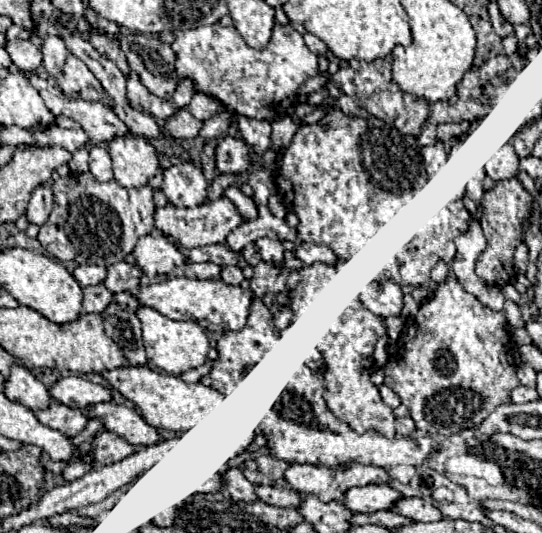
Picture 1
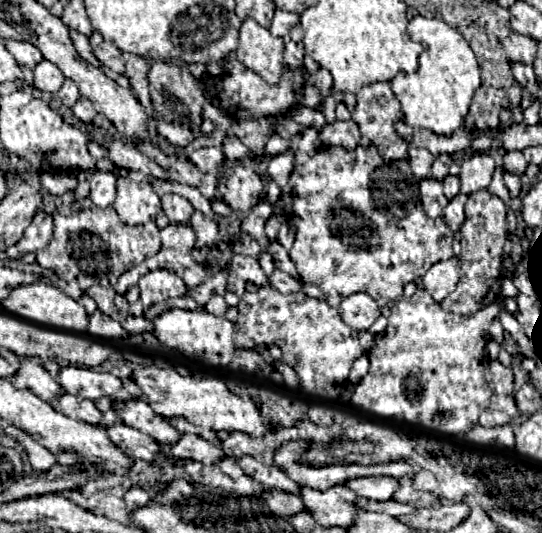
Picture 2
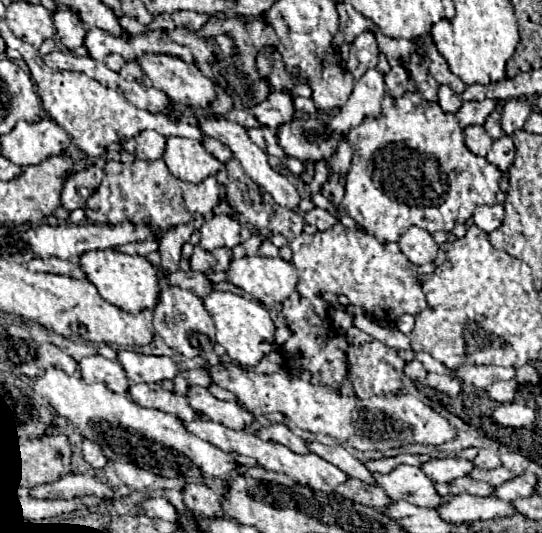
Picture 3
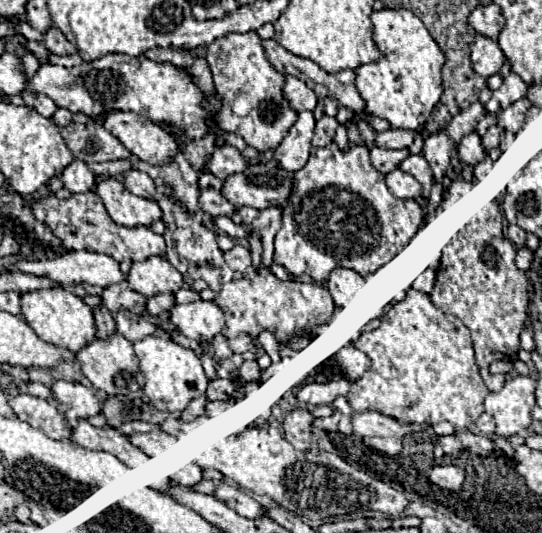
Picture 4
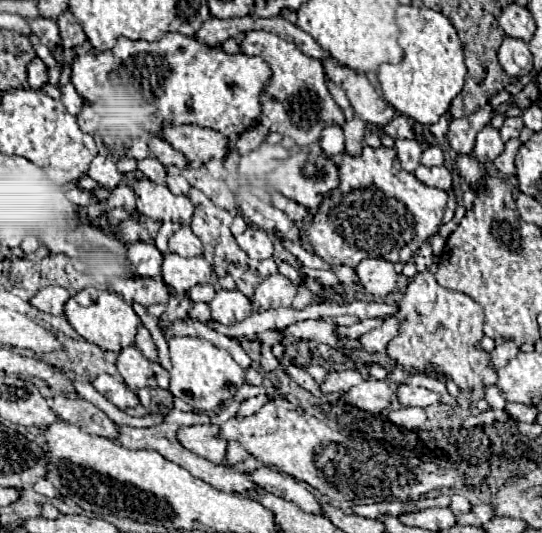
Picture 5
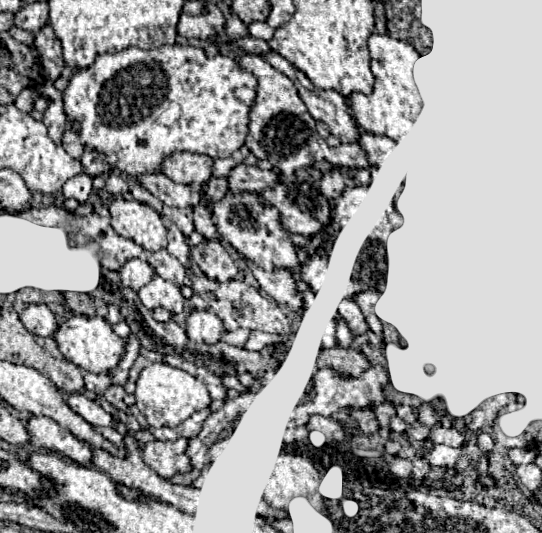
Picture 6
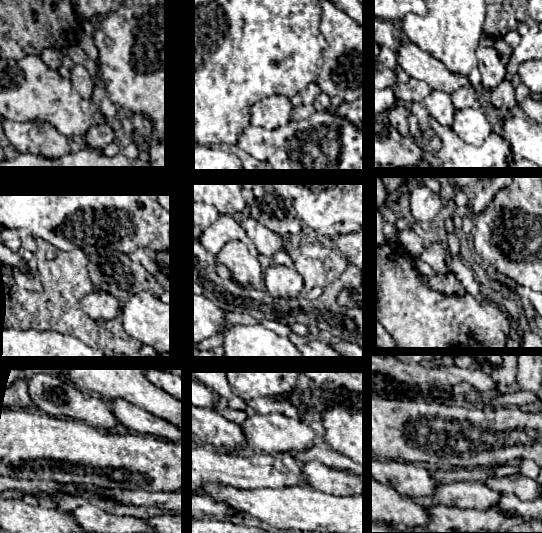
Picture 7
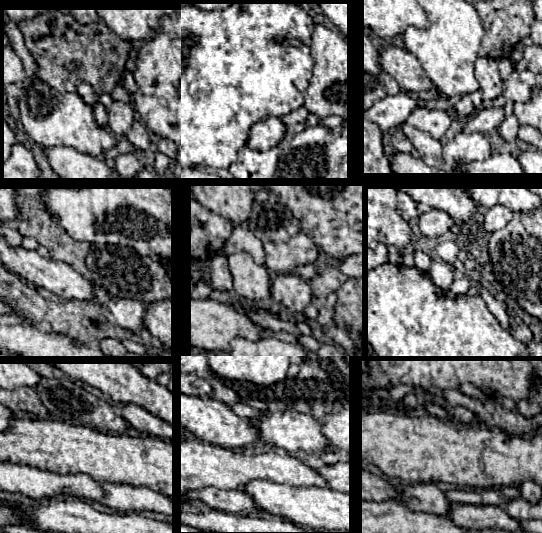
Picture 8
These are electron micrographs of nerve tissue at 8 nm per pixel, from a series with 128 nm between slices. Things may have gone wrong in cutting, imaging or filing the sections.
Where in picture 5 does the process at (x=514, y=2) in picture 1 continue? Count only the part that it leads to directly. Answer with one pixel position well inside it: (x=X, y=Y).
(x=515, y=57)

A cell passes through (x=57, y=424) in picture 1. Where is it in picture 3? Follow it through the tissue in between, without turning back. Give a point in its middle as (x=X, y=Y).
(x=148, y=395)

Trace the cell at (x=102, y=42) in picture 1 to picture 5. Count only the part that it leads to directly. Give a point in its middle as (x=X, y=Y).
(x=73, y=35)

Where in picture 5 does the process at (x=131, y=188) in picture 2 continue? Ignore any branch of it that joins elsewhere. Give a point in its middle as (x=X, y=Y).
(x=156, y=202)

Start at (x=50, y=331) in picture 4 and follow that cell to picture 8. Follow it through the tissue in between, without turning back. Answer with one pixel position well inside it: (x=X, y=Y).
(x=208, y=325)

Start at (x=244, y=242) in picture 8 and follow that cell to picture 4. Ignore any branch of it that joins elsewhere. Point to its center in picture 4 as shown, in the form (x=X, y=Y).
(x=79, y=267)

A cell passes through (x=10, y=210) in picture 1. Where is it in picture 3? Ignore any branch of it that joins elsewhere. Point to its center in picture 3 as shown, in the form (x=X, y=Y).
(x=27, y=200)

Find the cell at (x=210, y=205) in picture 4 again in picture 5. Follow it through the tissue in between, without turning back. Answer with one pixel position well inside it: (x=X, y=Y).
(x=255, y=210)

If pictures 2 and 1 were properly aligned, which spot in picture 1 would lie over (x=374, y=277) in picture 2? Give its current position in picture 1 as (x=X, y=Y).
(x=397, y=262)

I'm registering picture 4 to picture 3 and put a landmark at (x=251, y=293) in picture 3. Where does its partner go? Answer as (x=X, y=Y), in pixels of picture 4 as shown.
(x=178, y=334)

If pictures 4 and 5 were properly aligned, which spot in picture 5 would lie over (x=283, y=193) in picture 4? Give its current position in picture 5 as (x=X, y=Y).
(x=312, y=185)

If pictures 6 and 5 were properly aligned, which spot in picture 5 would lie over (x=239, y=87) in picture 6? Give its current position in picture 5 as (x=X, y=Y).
(x=264, y=66)

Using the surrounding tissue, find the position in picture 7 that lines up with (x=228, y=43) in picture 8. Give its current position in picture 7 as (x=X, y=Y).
(x=242, y=22)

